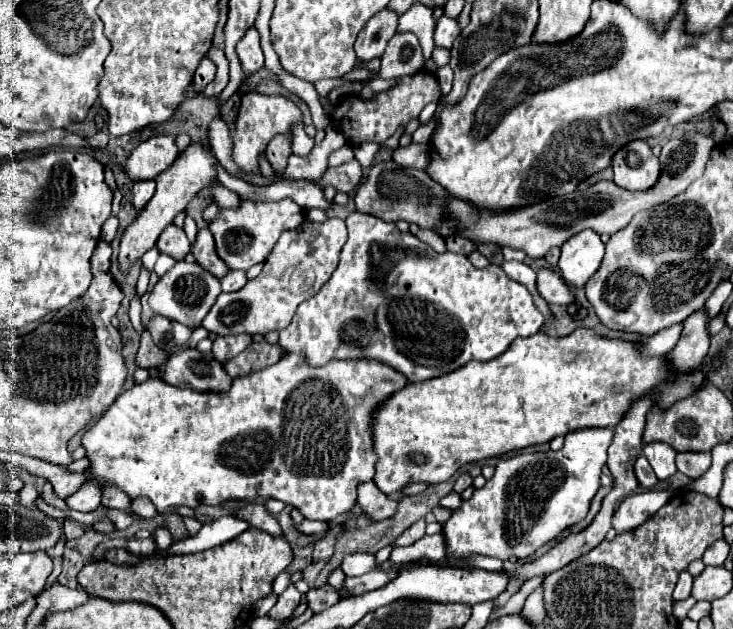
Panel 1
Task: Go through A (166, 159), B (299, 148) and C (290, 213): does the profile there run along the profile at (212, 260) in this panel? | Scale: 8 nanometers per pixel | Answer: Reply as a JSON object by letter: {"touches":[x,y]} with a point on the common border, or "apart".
{"A":"apart","B":"apart","C":{"touches":[216,250]}}

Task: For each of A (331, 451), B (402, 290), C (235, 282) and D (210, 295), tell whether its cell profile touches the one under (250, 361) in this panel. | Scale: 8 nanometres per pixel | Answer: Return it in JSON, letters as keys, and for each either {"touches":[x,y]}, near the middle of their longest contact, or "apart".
{"A":{"touches":[260,369]},"B":{"touches":[282,346]},"C":"apart","D":"apart"}

